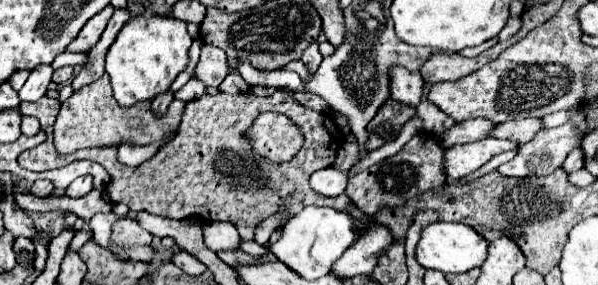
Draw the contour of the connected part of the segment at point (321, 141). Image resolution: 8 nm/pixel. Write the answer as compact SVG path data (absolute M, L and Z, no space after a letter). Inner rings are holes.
M218 92L214 96L204 94L202 98L196 98L186 104L182 122L174 134L172 140L168 140L148 162L132 168L116 160L116 148L90 148L80 149L74 154L58 154L54 148L52 138L52 126L60 112L60 102L48 96L42 96L38 102L22 102L20 112L28 116L36 116L40 120L40 126L46 128L46 142L22 152L18 156L18 164L26 170L42 172L66 166L74 160L94 160L102 164L112 180L108 184L108 194L112 202L126 204L132 212L148 210L152 214L184 220L186 216L196 216L202 222L212 220L226 220L232 222L240 238L244 242L254 240L254 228L258 222L266 220L268 216L276 214L278 210L286 210L290 216L298 214L304 206L330 206L336 210L346 210L350 198L346 194L336 198L326 198L316 194L308 186L308 178L312 172L320 168L328 168L334 164L336 152L345 137L340 128L334 124L334 120L328 114L314 112L302 104L298 104L294 98L290 98L284 92L276 92L268 98L258 98L252 92L244 94L224 94ZM272 111L290 116L304 132L304 146L300 152L284 164L270 164L262 158L258 158L244 136L256 114ZM294 192L294 200L286 206L282 206L282 200L286 194Z

